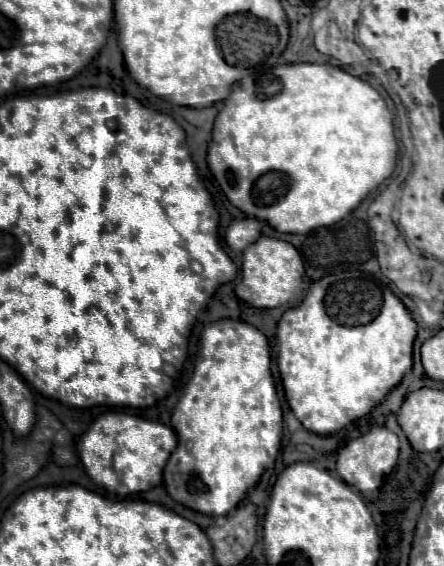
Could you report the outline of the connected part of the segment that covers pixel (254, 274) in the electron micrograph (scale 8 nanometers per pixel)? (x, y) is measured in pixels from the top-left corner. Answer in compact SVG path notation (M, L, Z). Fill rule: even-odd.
M259 237L253 245L243 251L243 281L235 287L235 295L249 303L251 307L259 309L273 309L287 305L299 297L301 281L303 281L303 261L297 249L281 239Z

